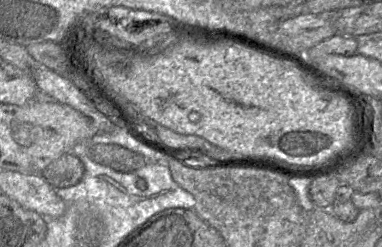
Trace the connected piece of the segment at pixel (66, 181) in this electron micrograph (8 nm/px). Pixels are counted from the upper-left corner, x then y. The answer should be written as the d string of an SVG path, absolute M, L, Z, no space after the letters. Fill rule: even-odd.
M66 153L51 162L40 175L54 188L77 184L85 172L83 162L74 154Z

